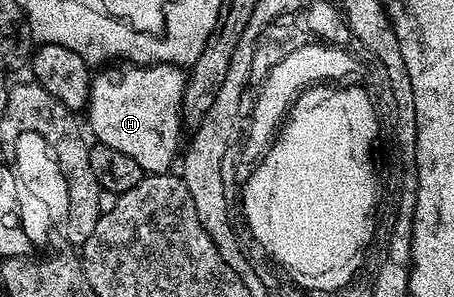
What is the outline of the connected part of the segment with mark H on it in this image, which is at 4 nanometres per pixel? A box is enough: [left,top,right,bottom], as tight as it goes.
[84,64,186,174]

